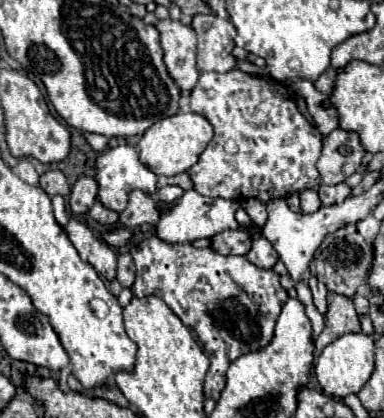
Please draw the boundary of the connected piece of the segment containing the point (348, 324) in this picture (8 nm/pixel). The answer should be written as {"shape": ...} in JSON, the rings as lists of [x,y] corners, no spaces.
{"shape":[[[335,294],[325,314],[325,328],[315,340],[315,354],[319,354],[327,344],[337,340],[339,336],[347,332],[359,332],[359,330],[361,330],[359,316],[355,312],[353,302],[343,294]]]}

